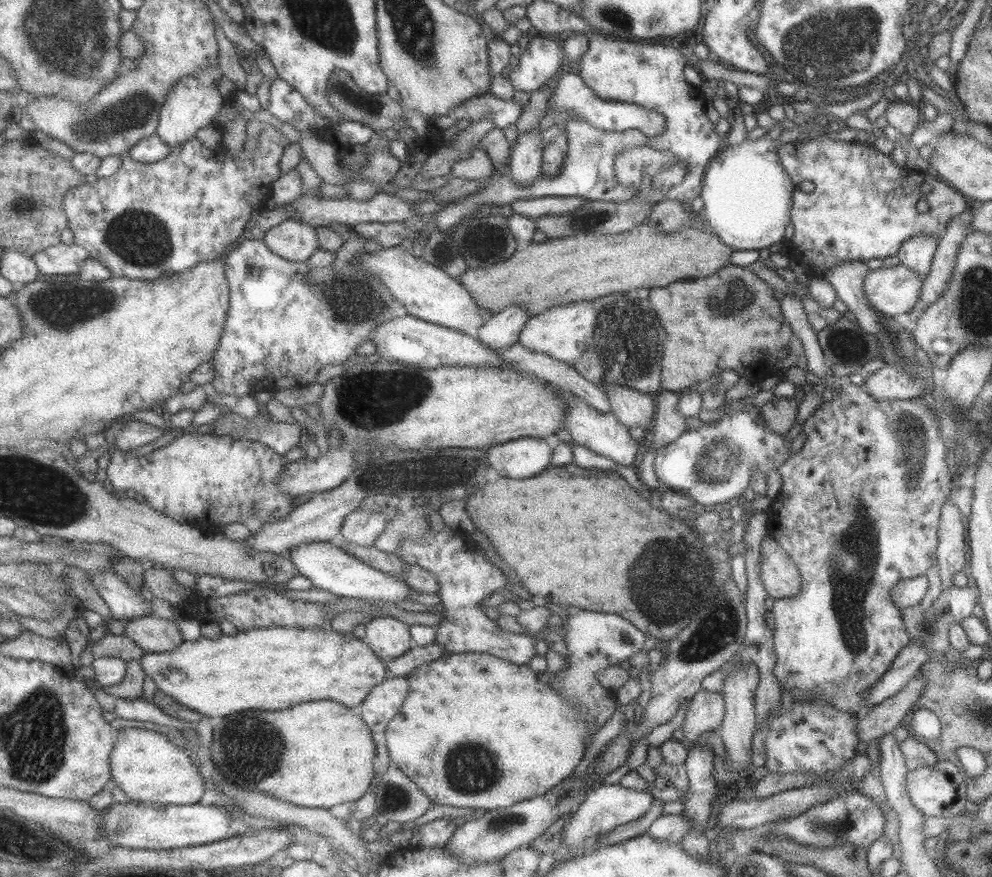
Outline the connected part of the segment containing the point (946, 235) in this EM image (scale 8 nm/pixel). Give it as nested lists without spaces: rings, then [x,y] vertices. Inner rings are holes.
[[[971,212],[969,215],[955,216],[952,219],[954,222],[949,222],[943,234],[937,238],[938,242],[929,274],[922,280],[919,299],[907,314],[912,325],[916,323],[919,316],[926,311],[931,303],[939,299],[939,295],[947,287],[947,281],[951,279],[951,271],[955,267],[958,249],[965,236],[973,232],[970,228],[970,218],[972,218]]]

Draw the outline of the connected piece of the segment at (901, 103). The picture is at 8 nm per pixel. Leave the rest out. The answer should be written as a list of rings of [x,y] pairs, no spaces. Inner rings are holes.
[[[889,97],[888,105],[883,114],[890,127],[897,129],[901,135],[910,136],[913,130],[924,120],[917,106],[908,99]]]

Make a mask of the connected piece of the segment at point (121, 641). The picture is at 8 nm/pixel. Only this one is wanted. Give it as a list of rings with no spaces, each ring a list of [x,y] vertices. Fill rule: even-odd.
[[[105,634],[95,643],[88,643],[88,648],[96,658],[116,657],[127,662],[141,660],[145,652],[137,642],[133,642],[127,635]]]

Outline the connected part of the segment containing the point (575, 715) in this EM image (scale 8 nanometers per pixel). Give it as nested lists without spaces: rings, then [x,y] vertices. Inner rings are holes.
[[[484,653],[448,654],[440,660],[431,662],[413,670],[406,678],[410,685],[409,695],[405,705],[398,712],[397,717],[391,720],[386,731],[387,751],[392,762],[412,778],[418,786],[431,798],[435,805],[447,805],[452,809],[473,808],[486,811],[512,808],[519,802],[531,800],[547,793],[554,786],[559,785],[565,779],[571,777],[575,768],[585,758],[585,752],[589,748],[594,734],[590,730],[590,723],[580,706],[568,702],[564,696],[552,688],[549,683],[539,678],[540,674],[534,672],[526,665],[515,665],[511,662],[496,658]]]

